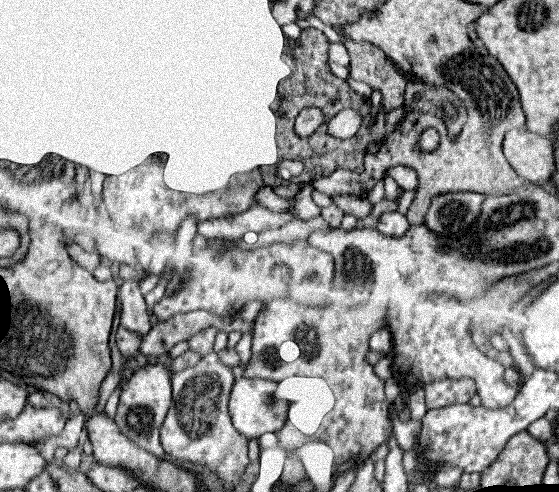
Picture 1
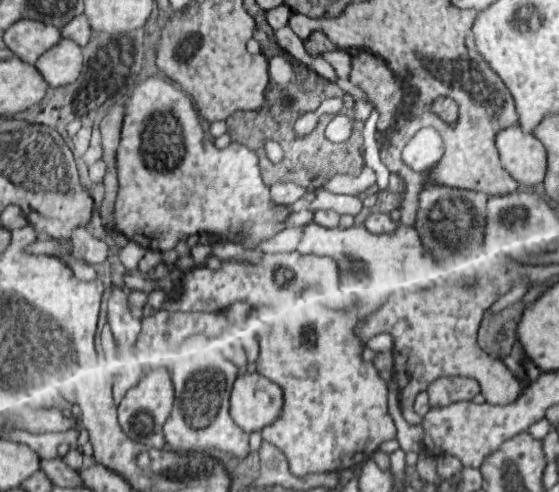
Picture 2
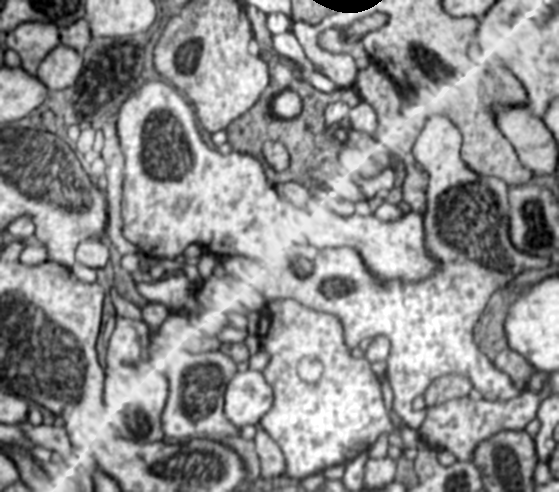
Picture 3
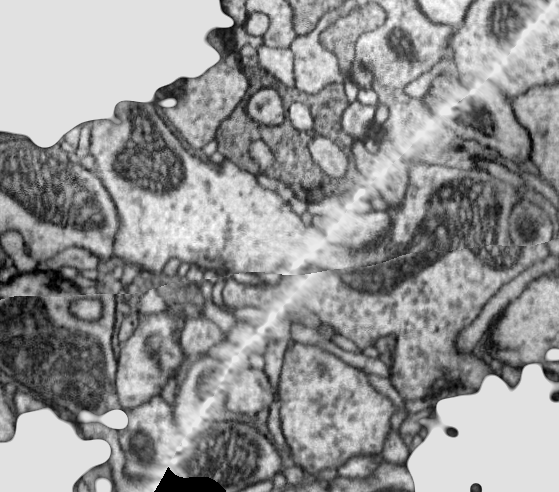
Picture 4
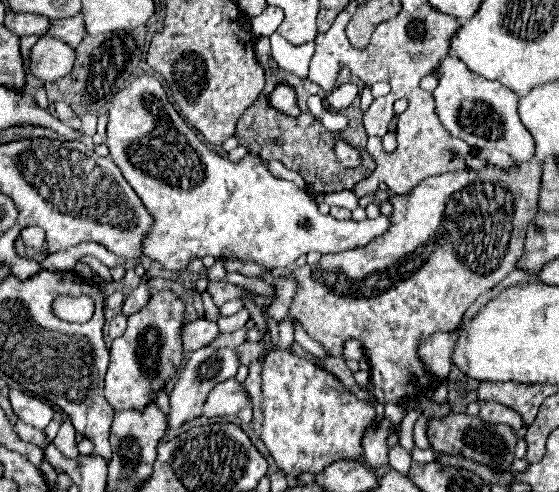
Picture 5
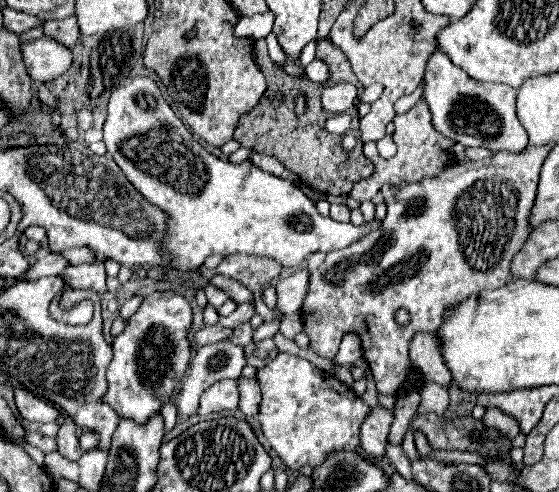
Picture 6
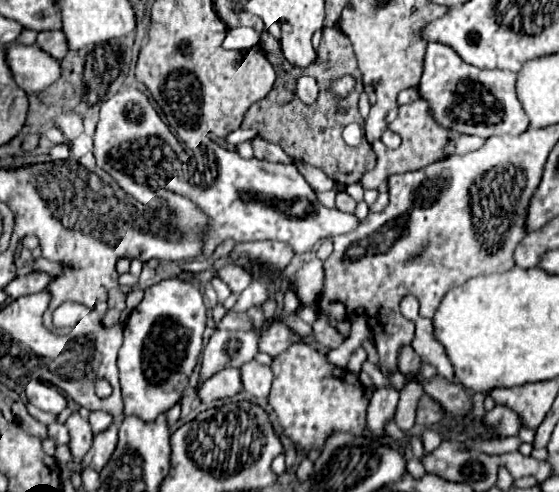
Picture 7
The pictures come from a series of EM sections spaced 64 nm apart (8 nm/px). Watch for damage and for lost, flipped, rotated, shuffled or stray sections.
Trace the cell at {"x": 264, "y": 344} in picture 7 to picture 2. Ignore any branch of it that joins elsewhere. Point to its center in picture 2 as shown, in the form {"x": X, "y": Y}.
{"x": 234, "y": 353}

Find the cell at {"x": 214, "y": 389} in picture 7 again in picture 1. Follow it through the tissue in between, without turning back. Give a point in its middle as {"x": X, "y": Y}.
{"x": 251, "y": 415}

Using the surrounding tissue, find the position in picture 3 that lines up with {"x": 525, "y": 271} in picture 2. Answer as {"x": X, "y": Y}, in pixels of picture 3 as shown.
{"x": 522, "y": 267}

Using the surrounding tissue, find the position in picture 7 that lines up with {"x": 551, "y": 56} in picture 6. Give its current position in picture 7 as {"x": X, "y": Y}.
{"x": 558, "y": 45}

